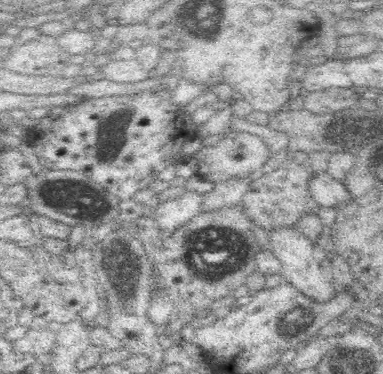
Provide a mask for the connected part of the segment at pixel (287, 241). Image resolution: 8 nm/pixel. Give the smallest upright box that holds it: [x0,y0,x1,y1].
[270,229,339,301]

